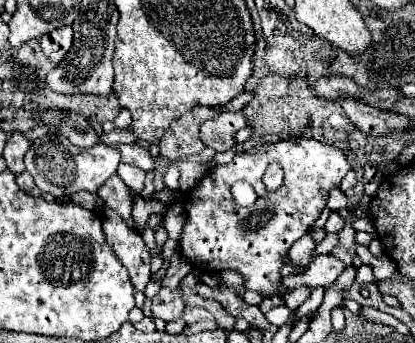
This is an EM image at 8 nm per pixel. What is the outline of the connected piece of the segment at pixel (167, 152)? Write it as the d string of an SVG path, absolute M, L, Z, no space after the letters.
M197 106L193 108L189 114L181 116L177 122L173 122L173 126L163 134L161 142L159 142L159 154L171 162L191 156L191 154L199 154L205 146L199 138L199 126L213 118L217 112L213 108L207 106Z

